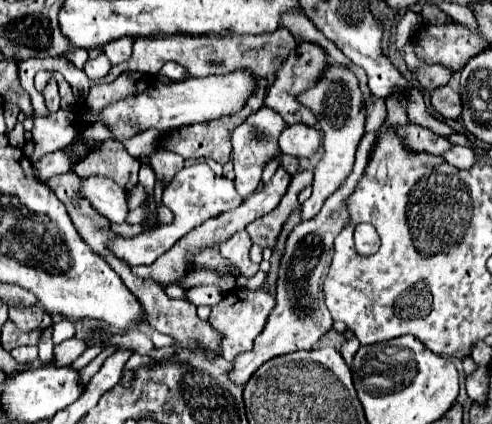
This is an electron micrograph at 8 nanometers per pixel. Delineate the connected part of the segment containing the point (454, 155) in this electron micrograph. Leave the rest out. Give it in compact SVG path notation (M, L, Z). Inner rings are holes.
M452 146L450 150L446 150L446 152L442 154L442 158L444 158L448 164L452 164L452 166L456 166L456 168L464 168L464 170L470 168L470 166L474 164L474 160L476 160L472 148L466 148L466 146Z

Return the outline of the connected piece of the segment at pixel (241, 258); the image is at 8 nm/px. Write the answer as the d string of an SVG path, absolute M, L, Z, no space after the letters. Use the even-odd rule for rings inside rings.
M240 230L238 234L234 234L232 238L228 238L220 246L222 256L228 258L230 262L234 262L240 268L242 276L246 276L246 278L254 276L258 272L258 264L250 262L250 258L248 258L250 246L252 246L252 242L250 242L250 236L248 236L246 230Z

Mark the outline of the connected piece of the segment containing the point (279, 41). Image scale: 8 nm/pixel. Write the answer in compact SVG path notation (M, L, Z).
M278 28L274 34L262 34L262 36L244 36L244 34L232 34L226 38L138 38L132 46L130 60L116 64L110 68L108 76L102 80L96 80L96 84L112 82L124 72L140 72L140 74L156 74L166 62L178 62L188 70L192 78L206 78L206 76L226 76L236 70L246 70L254 74L254 78L268 78L268 82L274 82L274 74L286 54L296 46L294 36L286 28Z

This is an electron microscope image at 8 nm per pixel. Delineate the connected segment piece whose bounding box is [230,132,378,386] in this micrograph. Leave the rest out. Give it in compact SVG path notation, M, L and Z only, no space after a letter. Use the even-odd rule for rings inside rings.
M376 132L364 134L364 138L356 150L354 170L352 170L350 178L346 180L346 184L324 202L322 210L312 220L302 222L288 236L284 258L280 264L280 278L278 278L278 286L276 286L276 308L270 314L266 328L256 338L254 348L250 352L238 354L238 358L234 360L234 370L230 372L230 378L234 378L234 382L238 382L240 386L244 386L250 380L250 376L258 370L258 366L262 366L270 358L290 354L296 350L310 350L322 338L322 334L332 328L334 320L322 302L322 282L326 278L326 270L330 266L330 258L334 252L334 238L350 222L346 198L354 192L358 180L362 178L376 138L378 138ZM316 236L320 238L320 246L316 246Z

